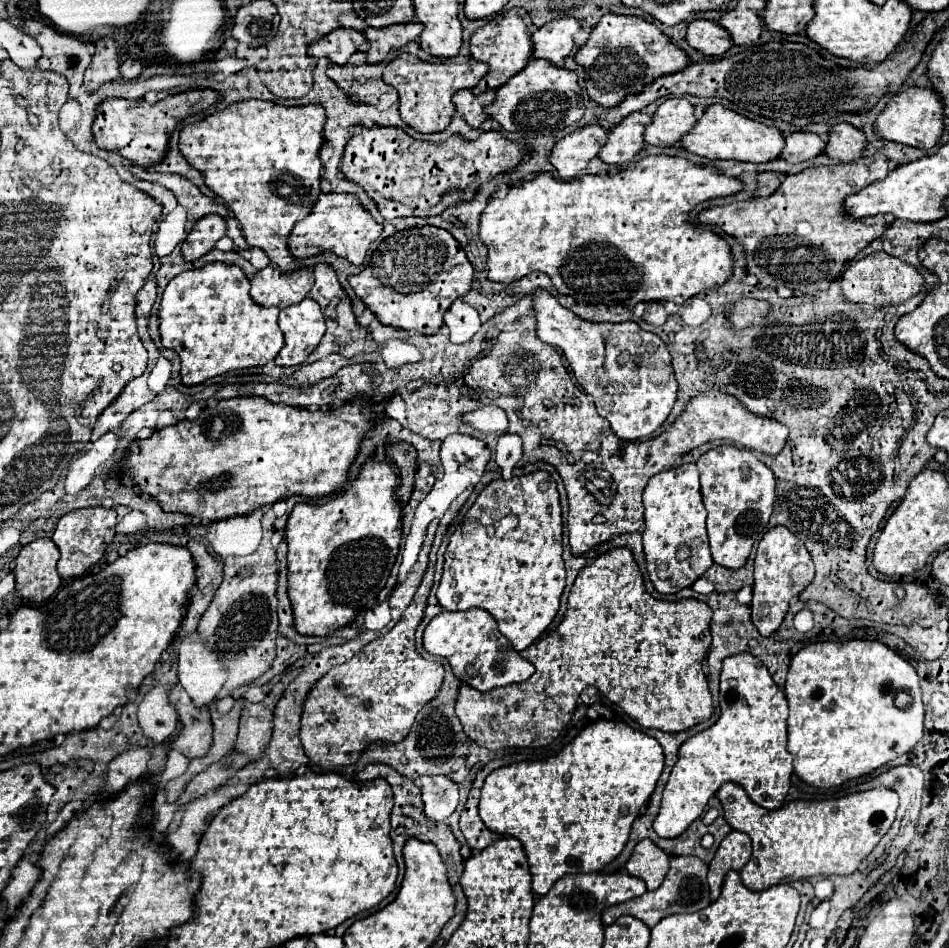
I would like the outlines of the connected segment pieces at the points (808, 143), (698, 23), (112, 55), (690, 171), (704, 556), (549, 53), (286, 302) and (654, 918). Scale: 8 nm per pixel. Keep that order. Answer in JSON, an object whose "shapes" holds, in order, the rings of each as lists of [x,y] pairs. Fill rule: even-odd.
{"shapes":[[[[798,131],[786,135],[786,143],[780,157],[786,159],[788,163],[802,163],[814,159],[822,151],[824,151],[824,141],[820,139],[820,135]]],[[[696,19],[688,25],[686,41],[692,49],[700,51],[706,57],[718,57],[732,47],[728,31],[720,29],[718,23],[706,19]]],[[[110,37],[98,39],[96,41],[96,53],[92,55],[92,63],[84,75],[86,89],[96,91],[102,83],[114,81],[120,75],[118,67],[120,67],[120,61],[118,61],[116,41]]],[[[658,155],[658,157],[644,157],[640,161],[636,161],[636,167],[630,169],[622,169],[616,175],[588,175],[588,179],[572,179],[572,181],[560,181],[554,179],[554,175],[550,173],[540,173],[534,177],[534,181],[522,181],[518,187],[512,187],[508,191],[508,195],[504,199],[500,197],[492,197],[488,201],[488,207],[484,209],[482,217],[480,217],[480,239],[484,241],[484,245],[488,245],[488,279],[490,281],[498,281],[498,283],[514,283],[518,279],[522,279],[524,275],[532,273],[532,271],[540,271],[546,273],[554,287],[558,289],[560,295],[570,295],[576,301],[584,301],[584,303],[604,303],[604,305],[622,305],[628,309],[634,309],[638,303],[644,301],[672,301],[676,305],[684,305],[688,299],[718,289],[720,285],[724,285],[728,281],[728,277],[734,273],[734,261],[732,261],[732,251],[730,245],[716,233],[700,229],[698,225],[694,225],[690,221],[690,213],[696,205],[708,201],[708,199],[716,199],[716,197],[730,197],[736,195],[744,189],[740,179],[728,177],[722,171],[706,165],[694,165],[688,159],[682,157],[666,157],[666,155]]],[[[694,463],[654,475],[644,489],[644,555],[650,581],[658,593],[678,593],[700,579],[714,563],[706,535],[706,509],[702,505],[698,469]]],[[[556,19],[532,33],[534,59],[546,59],[556,67],[564,65],[566,55],[574,49],[574,33],[580,31],[576,19]]],[[[268,265],[252,277],[250,297],[262,307],[290,307],[300,303],[314,285],[312,269],[284,271]]],[[[672,857],[670,859],[670,871],[666,873],[666,879],[662,881],[662,885],[656,891],[646,891],[644,895],[630,899],[626,903],[620,905],[612,905],[606,907],[602,911],[602,923],[604,925],[612,925],[616,921],[616,917],[620,915],[632,915],[640,921],[644,921],[650,929],[662,921],[668,915],[676,915],[676,913],[696,913],[704,907],[710,905],[710,897],[708,897],[708,883],[706,883],[706,873],[708,873],[708,865],[698,859],[698,857]]]]}

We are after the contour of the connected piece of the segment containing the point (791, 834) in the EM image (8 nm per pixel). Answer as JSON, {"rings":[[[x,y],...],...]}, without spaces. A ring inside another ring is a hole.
{"rings":[[[724,783],[716,795],[730,827],[752,839],[752,857],[740,871],[742,883],[750,891],[764,891],[772,885],[792,883],[814,875],[854,873],[860,861],[890,829],[898,809],[898,795],[888,787],[876,787],[838,799],[790,801],[778,811],[768,811],[752,803],[736,783]]]}

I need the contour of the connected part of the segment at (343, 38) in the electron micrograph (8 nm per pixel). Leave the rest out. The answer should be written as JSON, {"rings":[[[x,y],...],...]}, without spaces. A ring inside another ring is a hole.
{"rings":[[[338,27],[332,33],[328,33],[326,37],[314,41],[308,47],[308,55],[310,57],[326,57],[328,61],[332,61],[336,65],[346,65],[348,57],[352,53],[356,53],[362,43],[366,43],[364,33]]]}

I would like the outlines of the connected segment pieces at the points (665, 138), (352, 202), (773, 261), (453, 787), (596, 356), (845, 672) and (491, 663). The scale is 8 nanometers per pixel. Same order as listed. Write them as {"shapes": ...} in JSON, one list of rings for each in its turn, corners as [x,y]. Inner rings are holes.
{"shapes":[[[[670,97],[660,103],[652,123],[644,131],[648,145],[674,145],[696,125],[694,105],[684,97]]],[[[322,193],[314,203],[308,217],[298,221],[288,237],[288,249],[294,259],[310,259],[318,253],[330,251],[338,257],[348,259],[354,265],[362,265],[370,243],[382,233],[382,225],[376,223],[366,209],[358,205],[356,195],[342,193]]],[[[876,153],[844,165],[808,167],[798,175],[786,175],[780,189],[770,197],[704,209],[698,219],[704,225],[718,225],[744,245],[748,273],[756,275],[760,285],[772,289],[784,285],[802,293],[824,291],[842,275],[848,261],[884,235],[888,227],[884,215],[868,217],[866,221],[848,217],[844,199],[884,179],[888,163],[886,155]]],[[[422,777],[422,801],[426,817],[444,821],[458,805],[458,785],[448,777]]],[[[536,291],[532,297],[538,337],[566,355],[578,385],[594,399],[598,413],[610,421],[614,435],[622,441],[636,441],[646,437],[646,433],[654,433],[670,415],[678,391],[664,341],[650,331],[642,331],[634,321],[584,321],[564,309],[548,291]]],[[[842,641],[810,643],[790,661],[784,695],[788,699],[788,751],[794,757],[794,773],[808,785],[830,789],[850,779],[872,773],[880,765],[908,753],[924,731],[924,705],[920,699],[918,673],[914,667],[880,641]],[[906,693],[910,701],[900,707],[898,695]]],[[[468,609],[468,611],[442,611],[436,615],[426,631],[424,631],[424,649],[430,655],[440,655],[448,659],[454,675],[486,693],[496,687],[506,687],[512,683],[522,683],[534,673],[534,665],[520,657],[510,645],[510,641],[498,631],[498,625],[490,613],[484,613],[482,609]]]]}

